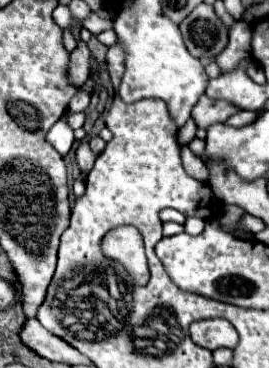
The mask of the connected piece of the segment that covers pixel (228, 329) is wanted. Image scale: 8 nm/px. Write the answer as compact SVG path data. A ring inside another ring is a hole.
M205 319L205 321L195 321L189 329L191 339L205 347L215 351L217 347L229 347L235 349L239 343L239 335L235 327L227 319Z

